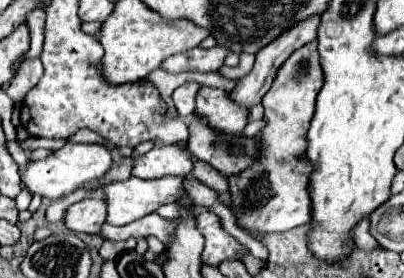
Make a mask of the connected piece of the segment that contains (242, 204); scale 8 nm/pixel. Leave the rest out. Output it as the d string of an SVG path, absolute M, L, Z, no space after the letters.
M310 42L302 48L298 48L278 70L278 76L274 80L274 86L268 90L268 94L262 98L264 104L264 118L268 120L268 126L260 132L262 140L262 152L256 166L248 168L246 172L238 176L230 176L230 192L232 192L232 212L238 220L238 226L254 232L284 232L292 230L296 226L310 222L310 174L314 164L306 158L306 134L314 116L316 96L322 88L322 64L318 58L318 42Z

